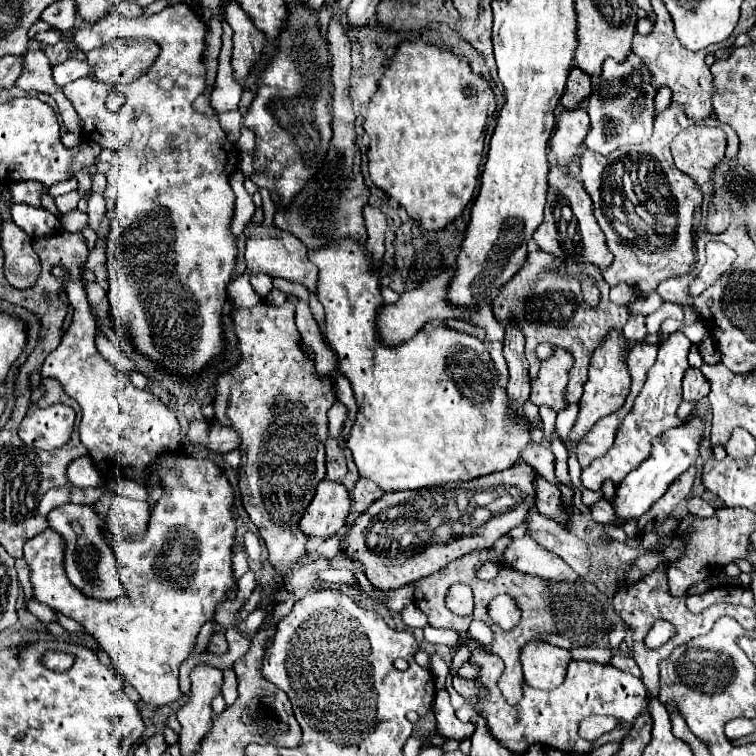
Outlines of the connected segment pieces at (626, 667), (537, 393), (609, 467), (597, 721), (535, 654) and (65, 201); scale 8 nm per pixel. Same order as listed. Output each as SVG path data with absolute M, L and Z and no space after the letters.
M615 654L615 656L613 656L613 660L611 660L611 664L623 672L627 672L634 675L635 677L641 678L641 671L634 658L631 656Z
M553 348L553 354L541 364L539 378L531 382L533 388L533 404L549 404L555 410L565 408L561 400L563 388L567 386L567 374L573 366L573 354L565 352L563 348Z
M675 332L671 334L661 346L659 346L659 356L657 362L649 368L647 372L647 382L643 386L643 390L639 392L639 396L633 402L631 412L625 416L625 420L621 422L617 436L615 436L615 444L613 448L593 460L593 464L589 464L583 474L581 474L581 482L587 490L599 490L601 484L605 480L613 480L613 484L621 484L621 480L633 470L637 468L645 456L649 456L651 450L651 440L663 432L667 432L669 428L675 428L677 424L681 424L681 420L677 418L677 408L681 404L681 380L685 370L689 368L687 362L687 354L691 348L691 340L685 338L683 332Z
M589 716L581 721L579 725L579 735L590 741L595 741L603 733L610 732L615 729L615 718L605 718L605 716Z
M529 642L521 650L525 682L539 690L553 690L561 686L569 662L569 650L563 650L549 642Z
M69 192L69 194L63 194L63 196L57 196L55 200L55 206L61 214L67 214L71 210L77 208L77 202L79 202L79 194L77 192Z

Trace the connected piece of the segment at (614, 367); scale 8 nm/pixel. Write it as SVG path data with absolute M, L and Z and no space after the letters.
M611 330L605 340L599 344L599 348L595 348L595 354L591 358L591 366L589 366L589 380L585 382L585 392L579 404L579 416L577 422L573 426L573 432L569 436L569 446L575 450L579 438L583 438L589 428L603 416L619 410L629 394L629 382L631 376L627 372L627 348L629 340L623 336L621 330Z

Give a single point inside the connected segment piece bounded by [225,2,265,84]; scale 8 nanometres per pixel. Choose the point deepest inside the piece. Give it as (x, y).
(248, 43)

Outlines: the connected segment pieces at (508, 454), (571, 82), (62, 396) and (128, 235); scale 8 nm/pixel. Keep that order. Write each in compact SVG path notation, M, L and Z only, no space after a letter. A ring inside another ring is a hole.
M341 240L339 244L329 244L323 250L317 250L309 256L309 260L319 268L319 286L317 286L317 296L325 308L325 326L321 326L323 336L327 338L327 344L335 350L337 360L339 360L339 372L343 372L355 392L355 400L357 400L357 422L353 426L353 432L347 440L347 448L353 452L353 462L359 470L361 476L373 480L375 484L381 484L381 490L385 492L397 492L397 490L421 490L421 488L431 488L431 486L443 486L449 482L467 482L479 476L487 476L493 472L501 472L505 468L511 468L519 458L521 458L521 450L531 442L531 426L523 416L517 416L517 412L513 412L513 406L509 404L509 396L505 392L503 386L499 386L499 374L493 366L493 360L485 348L485 344L469 334L451 330L447 326L431 326L425 324L411 340L407 340L405 344L401 344L399 348L387 348L377 340L377 328L375 328L375 318L377 318L377 310L383 304L381 298L381 290L379 290L379 264L369 262L367 258L367 248L361 246L357 240Z
M573 68L569 72L567 88L565 88L565 94L561 98L561 104L565 110L573 110L573 108L577 108L577 104L585 102L591 96L591 92L593 92L591 78L585 72L581 72L579 68Z
M45 380L43 382L45 384L45 396L41 398L41 404L43 406L51 406L51 404L55 404L55 402L61 402L61 404L67 404L67 406L71 406L75 412L77 412L77 420L75 422L79 422L79 418L81 418L81 408L79 408L79 404L75 402L75 400L71 400L67 394L65 394L65 390L59 386L59 382L57 380Z
M187 4L169 6L149 18L129 20L123 14L111 12L97 24L83 24L73 40L85 52L105 46L113 38L151 38L161 46L161 54L147 74L131 84L123 84L125 104L117 112L109 112L105 98L111 86L93 78L79 78L63 86L63 94L73 102L83 128L83 140L97 142L113 152L147 156L147 176L141 180L117 180L123 198L117 198L115 222L107 240L107 280L109 304L119 336L127 338L133 350L153 362L161 372L175 380L197 384L205 368L213 366L225 352L221 310L227 300L227 284L235 268L237 238L231 232L235 212L235 194L229 186L229 176L239 164L237 148L227 140L217 118L207 118L193 110L193 100L205 90L205 22Z

